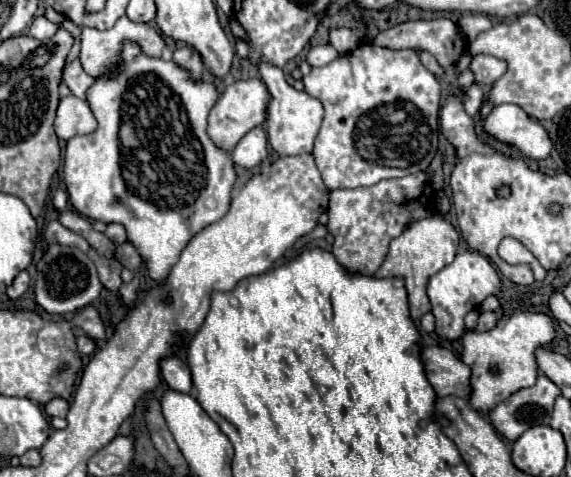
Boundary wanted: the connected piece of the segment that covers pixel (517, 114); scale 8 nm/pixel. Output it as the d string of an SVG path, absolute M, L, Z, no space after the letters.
M516 104L496 106L484 120L482 130L492 138L496 138L498 142L514 146L524 156L534 160L546 158L552 148L552 142L544 126L538 120L530 118Z

